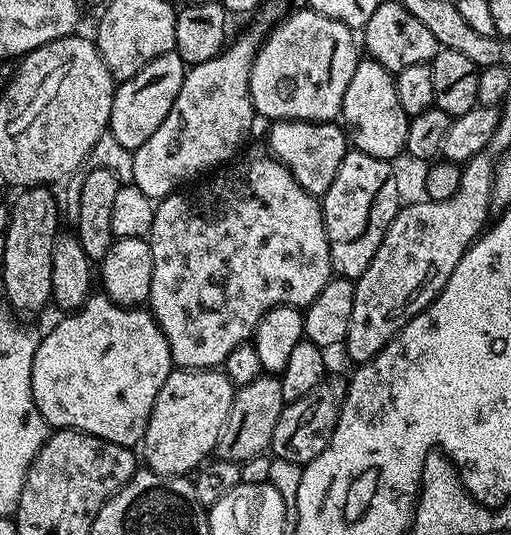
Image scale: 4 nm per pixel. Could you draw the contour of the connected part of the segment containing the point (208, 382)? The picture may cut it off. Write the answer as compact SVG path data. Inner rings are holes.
M182 368L173 370L166 382L162 382L162 390L158 390L148 425L144 431L142 460L146 463L147 471L157 472L163 476L188 476L195 473L200 463L209 455L213 455L215 446L220 441L220 431L224 428L226 418L232 409L234 385L223 371L197 370Z

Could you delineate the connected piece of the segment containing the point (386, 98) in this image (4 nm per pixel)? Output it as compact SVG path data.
M365 58L357 63L354 76L350 78L350 86L346 86L342 116L348 119L352 127L351 135L356 135L355 147L359 151L389 162L395 161L405 151L410 118L406 110L402 110L402 102L398 102L393 73L376 60Z

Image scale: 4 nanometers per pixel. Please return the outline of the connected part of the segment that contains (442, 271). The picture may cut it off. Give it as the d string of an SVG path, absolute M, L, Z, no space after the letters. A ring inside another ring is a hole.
M487 154L473 155L463 165L460 185L453 196L445 200L421 200L418 204L401 207L396 213L394 222L386 230L370 266L366 266L364 273L355 281L354 310L350 314L350 328L346 341L348 356L353 360L353 365L367 364L375 358L419 312L424 312L434 303L466 249L485 227L484 219L487 218L488 212L490 213L492 203L493 171L493 157Z

